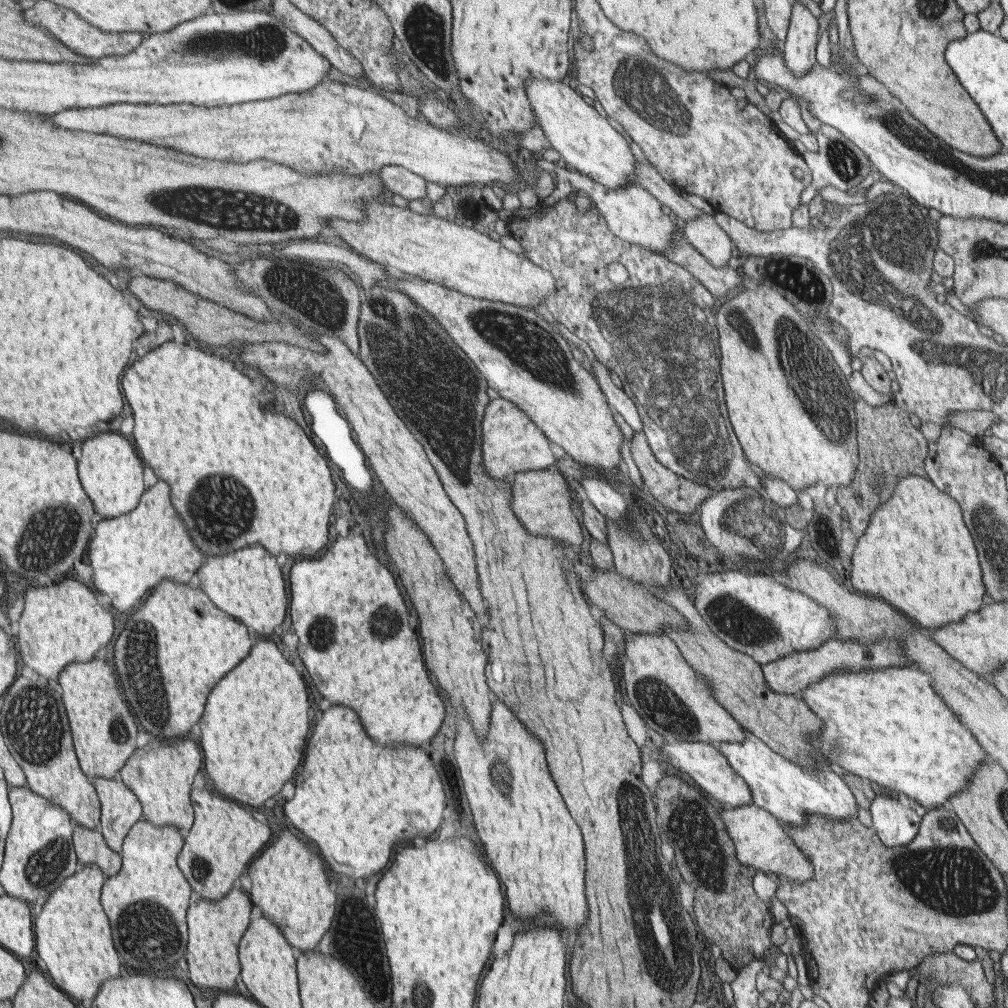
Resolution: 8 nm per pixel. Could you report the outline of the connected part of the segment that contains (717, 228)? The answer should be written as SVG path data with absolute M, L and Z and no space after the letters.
M702 212L696 220L681 222L685 238L714 266L733 265L732 242L726 231L716 222L715 213Z

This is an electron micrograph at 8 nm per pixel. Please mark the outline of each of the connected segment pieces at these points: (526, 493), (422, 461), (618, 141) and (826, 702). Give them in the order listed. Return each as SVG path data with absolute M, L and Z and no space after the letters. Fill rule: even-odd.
M552 465L545 470L530 470L516 474L512 479L512 502L510 507L522 525L541 538L556 538L567 545L581 545L584 542L584 532L578 522L578 516L572 508L572 496L566 476L558 466Z
M321 333L318 334L318 342L326 346L326 350L304 350L284 342L248 346L248 350L244 350L244 362L258 366L268 378L284 384L294 394L300 390L302 394L306 394L306 390L312 389L314 383L316 389L327 391L327 394L332 396L338 412L349 423L354 442L362 450L379 488L384 488L390 498L394 499L394 503L400 506L406 515L410 515L410 519L428 535L432 545L440 553L446 573L450 575L454 585L473 609L487 620L488 605L482 597L476 548L472 548L473 540L470 540L471 536L466 532L464 518L449 498L448 492L444 492L445 487L440 475L427 460L422 444L394 412L376 378L368 372L364 362L360 362L360 356L353 354L346 346L346 342L342 342L338 336Z
M552 79L528 80L526 95L538 117L538 123L550 144L560 154L565 165L571 170L578 170L602 185L618 190L637 182L636 159L626 138L614 129L604 116L581 97L581 91L572 89L563 82Z
M886 667L878 670L872 670L868 668L866 670L860 670L860 672L832 672L828 676L824 676L822 680L818 680L815 684L809 685L802 694L802 699L806 701L806 705L822 719L822 730L818 732L818 736L814 740L808 741L812 743L814 748L818 749L824 757L828 757L830 762L833 762L835 766L839 766L839 770L845 770L845 772L851 772L856 776L861 776L867 782L876 782L880 786L890 788L893 793L904 792L907 796L916 800L920 806L923 806L928 811L930 809L941 808L947 805L948 800L956 794L960 794L972 780L974 772L988 761L987 753L982 748L982 745L976 741L976 737L970 733L968 727L964 723L960 722L960 719L956 717L956 713L946 705L946 701L938 695L935 691L934 679L930 675L924 673L924 671L918 670L918 668L910 667Z

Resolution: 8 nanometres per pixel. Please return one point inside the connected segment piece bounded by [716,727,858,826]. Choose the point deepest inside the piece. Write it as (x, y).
(790, 792)

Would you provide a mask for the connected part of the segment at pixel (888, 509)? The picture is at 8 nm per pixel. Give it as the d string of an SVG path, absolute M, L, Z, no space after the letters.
M915 475L900 479L890 502L878 504L870 516L870 526L858 538L850 567L853 587L866 597L886 600L919 628L937 629L982 608L985 593L982 569L972 536L963 520L962 508L954 498L936 488L930 479Z

